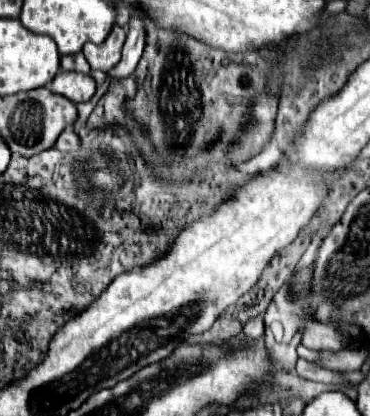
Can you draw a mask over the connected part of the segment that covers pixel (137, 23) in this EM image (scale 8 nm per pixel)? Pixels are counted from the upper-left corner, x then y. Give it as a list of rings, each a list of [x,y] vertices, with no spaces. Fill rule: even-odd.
[[[132,17],[130,19],[130,31],[122,49],[122,59],[120,63],[108,73],[110,79],[120,81],[126,79],[128,75],[132,75],[132,71],[136,69],[142,51],[144,51],[144,41],[146,41],[146,33],[144,33],[144,21],[140,17]]]

